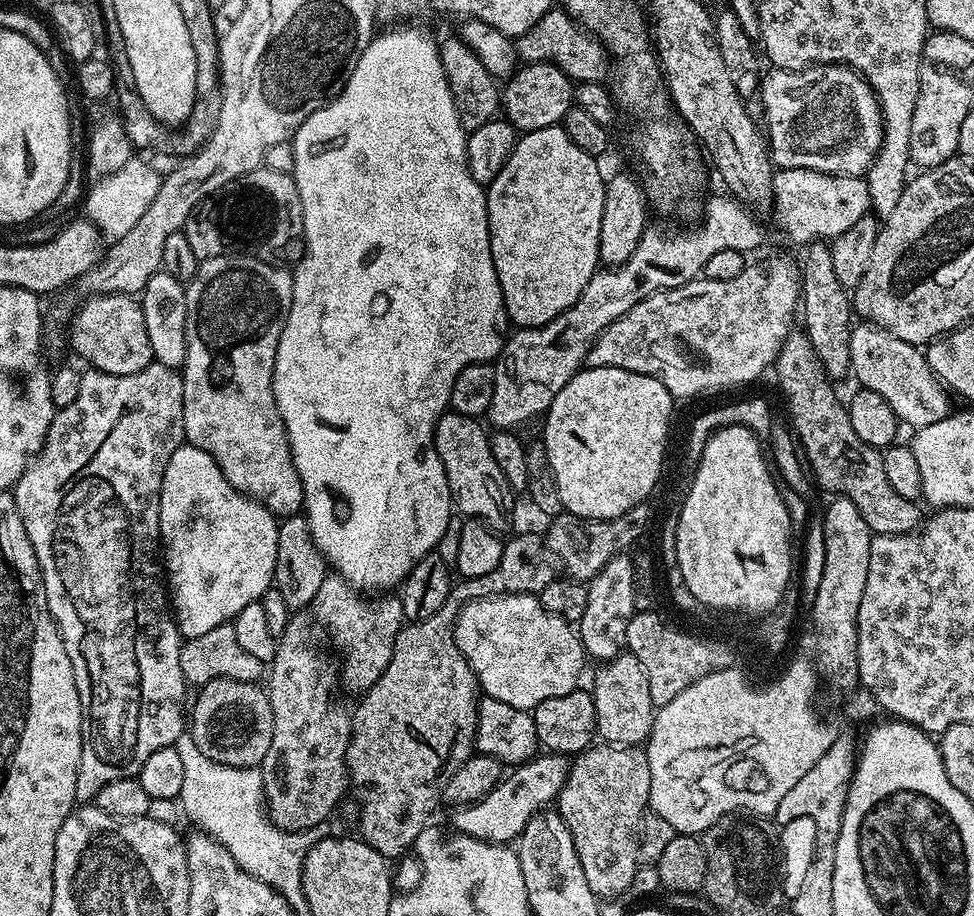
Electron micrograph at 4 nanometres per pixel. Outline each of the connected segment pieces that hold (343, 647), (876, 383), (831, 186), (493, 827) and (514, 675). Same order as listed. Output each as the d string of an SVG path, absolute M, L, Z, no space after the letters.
M330 574L322 582L318 594L310 605L311 615L321 629L328 631L334 647L340 651L344 663L339 669L339 679L355 694L363 694L378 682L392 657L392 647L404 627L404 611L399 595L384 594L379 598L369 598L355 589L347 580Z
M871 322L853 323L848 333L848 345L852 363L850 372L853 377L856 375L857 385L874 390L874 394L882 394L882 398L890 402L890 410L894 410L901 425L908 427L909 424L909 429L915 430L942 422L942 418L949 416L949 389L933 374L927 355L917 345L902 342L902 338L894 338L894 334Z
M776 168L772 173L772 203L780 228L799 246L831 242L846 234L858 218L869 215L871 202L867 179L836 176L801 168Z
M540 754L525 764L515 765L500 781L500 785L486 794L486 798L457 807L453 811L456 813L452 816L451 827L464 836L473 836L491 844L508 846L519 841L530 818L545 811L551 805L548 803L551 800L553 803L559 797L569 767L569 761L560 754Z
M532 594L471 600L456 616L456 645L474 670L481 693L509 706L531 710L546 698L577 691L586 653L580 633L558 614L550 614Z

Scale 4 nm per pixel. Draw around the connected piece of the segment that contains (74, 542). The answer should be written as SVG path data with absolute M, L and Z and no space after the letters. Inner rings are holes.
M155 362L138 370L138 374L84 370L80 377L82 386L78 389L78 398L74 398L70 406L57 411L46 434L44 449L28 465L22 478L11 489L11 494L18 506L22 526L26 526L26 538L30 538L30 546L34 546L34 554L42 570L48 609L62 634L66 654L70 654L70 666L74 666L74 682L82 702L82 758L78 766L76 799L92 802L106 782L139 777L142 765L150 754L154 754L154 750L173 747L176 739L186 731L186 685L180 661L182 637L170 607L170 592L165 586L160 538L162 474L166 474L170 454L185 443L182 422L184 378L177 369ZM106 392L112 392L114 400L116 394L122 394L120 400L126 404L126 416L122 422L114 422L92 458L76 460L74 430L76 426L82 426L80 418L86 414L86 398L90 394L102 394L102 398L112 396ZM138 662L146 662L146 666L160 666L158 722L152 706L156 700L144 694L146 698L142 702L144 680Z

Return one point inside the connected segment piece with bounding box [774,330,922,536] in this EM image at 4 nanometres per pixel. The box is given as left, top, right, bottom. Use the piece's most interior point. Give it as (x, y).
(838, 460)

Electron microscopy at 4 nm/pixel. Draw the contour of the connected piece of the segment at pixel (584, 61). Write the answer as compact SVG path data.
M553 6L526 34L515 37L516 55L529 64L558 66L573 82L604 82L610 76L608 49L579 20L572 19L563 8Z

